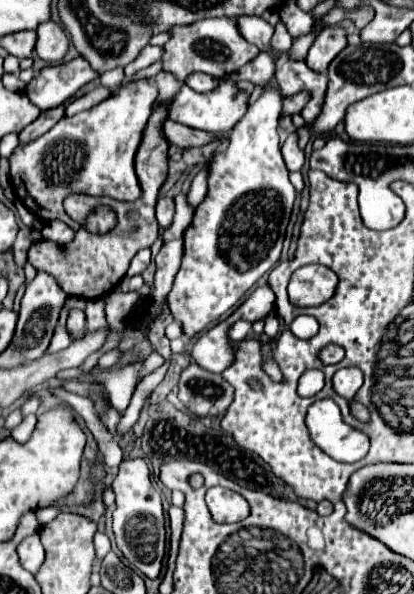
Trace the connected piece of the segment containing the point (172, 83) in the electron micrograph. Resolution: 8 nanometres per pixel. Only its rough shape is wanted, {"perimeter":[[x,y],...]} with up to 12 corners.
{"perimeter":[[163,70],[155,81],[159,95],[153,105],[173,98],[183,85]]}

